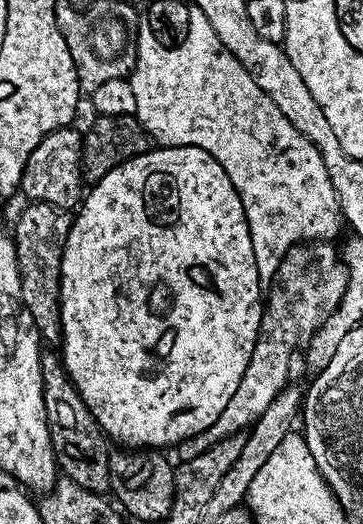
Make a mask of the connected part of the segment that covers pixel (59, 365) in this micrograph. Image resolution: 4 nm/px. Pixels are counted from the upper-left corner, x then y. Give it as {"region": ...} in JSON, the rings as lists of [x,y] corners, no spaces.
{"region":[[[54,349],[43,350],[41,356],[41,380],[43,381],[43,399],[47,423],[51,433],[51,443],[55,453],[55,465],[61,471],[62,477],[73,480],[81,488],[94,494],[106,495],[111,489],[109,476],[109,439],[97,420],[89,412],[89,408],[81,400],[75,385],[67,375],[63,359]]]}

